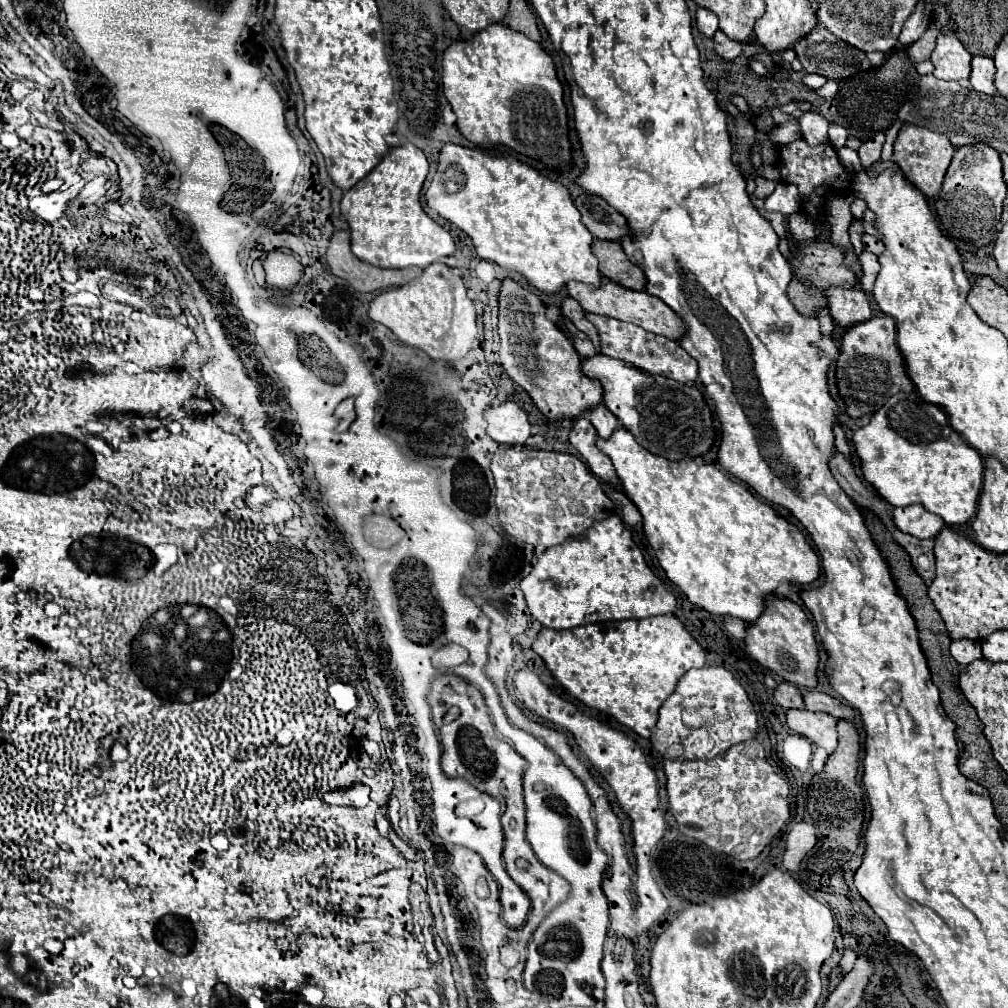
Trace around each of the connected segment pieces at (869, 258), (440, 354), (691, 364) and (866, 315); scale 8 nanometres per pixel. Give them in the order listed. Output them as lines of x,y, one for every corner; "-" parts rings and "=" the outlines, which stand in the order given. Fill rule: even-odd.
863,250
863,254
859,256
861,264
863,264
863,276
861,276
861,290
871,296
871,290
873,290
873,282
877,278
877,272
879,272
879,262
877,262
877,256
=
433,262
417,280
375,296
369,304
369,318
387,326
401,342
423,350
433,360
459,360
467,356
471,342
477,338
475,306
467,298
467,288
443,262
=
587,314
587,320
597,328
599,338
601,338
601,352
605,356
617,358
627,362
629,366
635,366
647,374
661,374
665,378
677,380
677,382
695,382
697,378
697,362
673,340
667,340
663,336
645,332
643,328
635,324
627,324
621,320
613,320
607,316
597,316
597,314
=
857,288
829,290
829,304
831,304
829,314
831,314
833,322
841,328
849,328
849,326
869,320
873,316
867,296

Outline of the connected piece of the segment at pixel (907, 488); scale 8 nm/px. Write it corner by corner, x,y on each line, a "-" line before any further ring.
899,392
891,396
887,404
873,414
869,424
851,436
851,442
861,460
863,478
891,506
909,506
919,502
925,510
941,516
945,524
963,524
975,516
983,484
983,460
977,450
965,444
961,434
949,426
947,414
939,406
925,402
917,392

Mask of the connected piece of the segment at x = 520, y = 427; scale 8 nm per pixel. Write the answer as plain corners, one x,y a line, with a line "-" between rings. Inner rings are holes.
511,400
487,408
483,416
489,424
487,434
499,444
521,446
531,436
531,424
527,420
527,414

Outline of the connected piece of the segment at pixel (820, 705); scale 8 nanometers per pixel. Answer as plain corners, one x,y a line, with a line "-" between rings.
809,690
809,692
805,692
803,700
805,700
805,708
811,710
811,712
825,712
825,714
831,714
831,716
835,716
839,720
853,720
853,716
855,716
851,706
843,704
837,698
831,698
825,692

